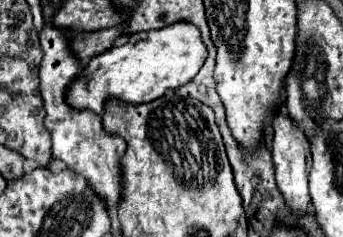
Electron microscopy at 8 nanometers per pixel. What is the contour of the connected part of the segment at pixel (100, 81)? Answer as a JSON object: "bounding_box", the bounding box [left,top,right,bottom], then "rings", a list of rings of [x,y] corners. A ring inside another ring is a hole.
{"bounding_box":[68,21,208,115],"rings":[[[186,21],[154,31],[132,33],[124,45],[112,47],[90,59],[80,77],[68,87],[68,103],[74,109],[90,109],[98,115],[104,113],[104,103],[110,97],[120,97],[132,105],[148,103],[162,97],[166,91],[178,89],[192,81],[202,69],[206,57],[208,49],[198,27]]]}

